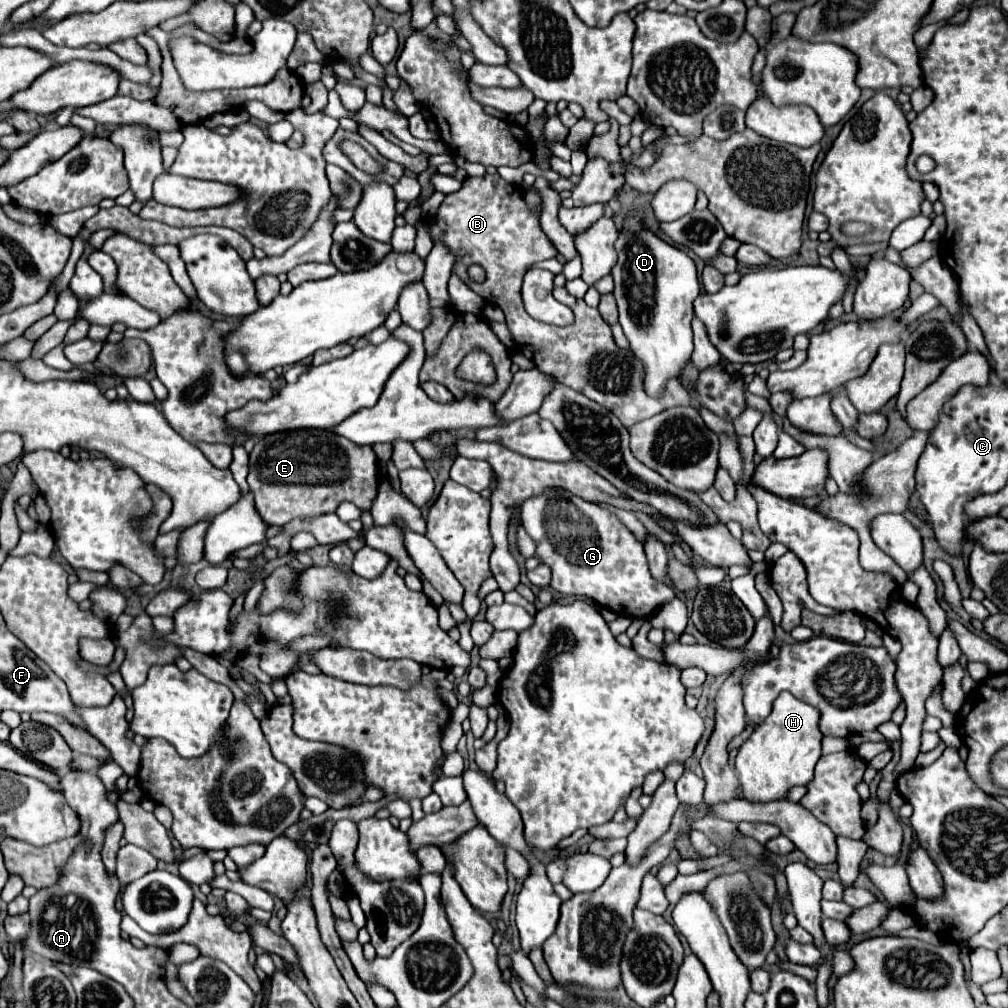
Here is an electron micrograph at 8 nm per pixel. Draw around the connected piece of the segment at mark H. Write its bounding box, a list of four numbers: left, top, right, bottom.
[736,691,822,801]

